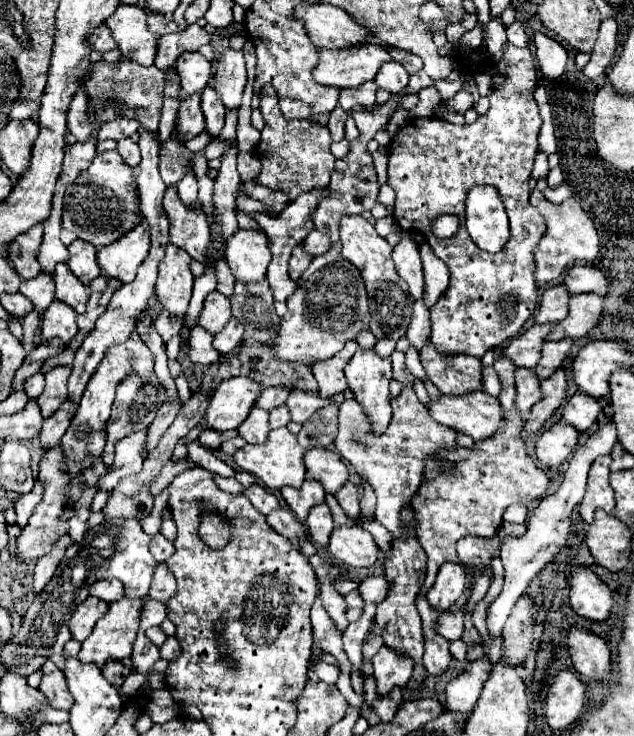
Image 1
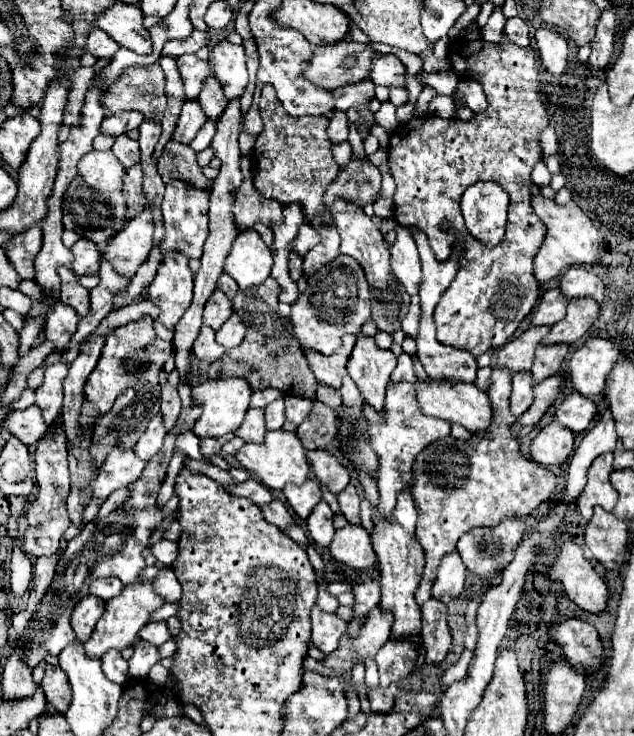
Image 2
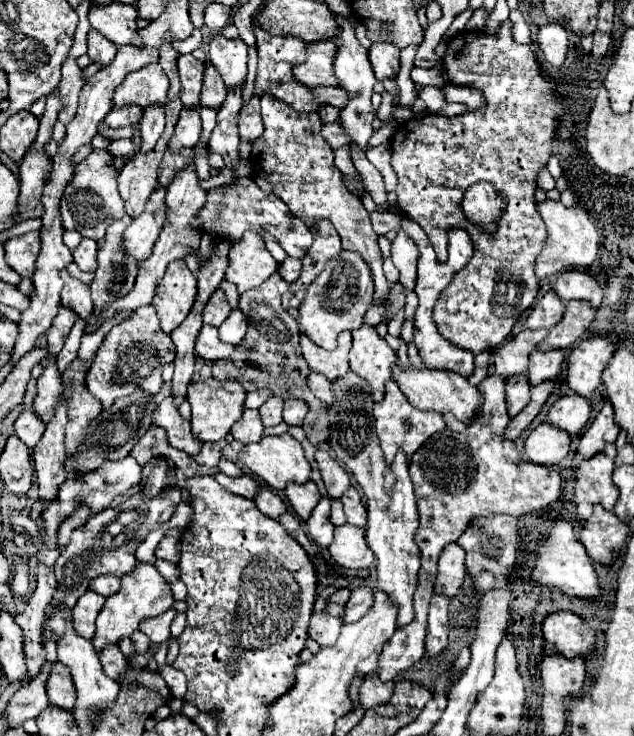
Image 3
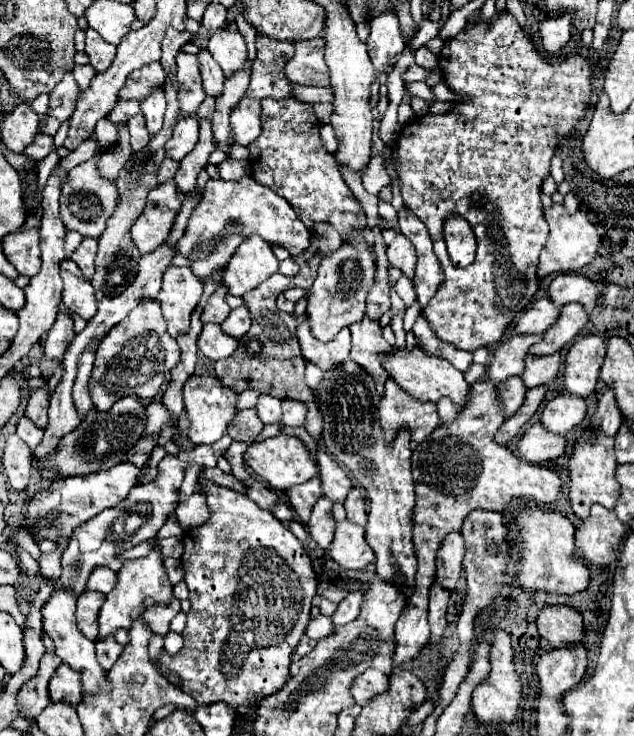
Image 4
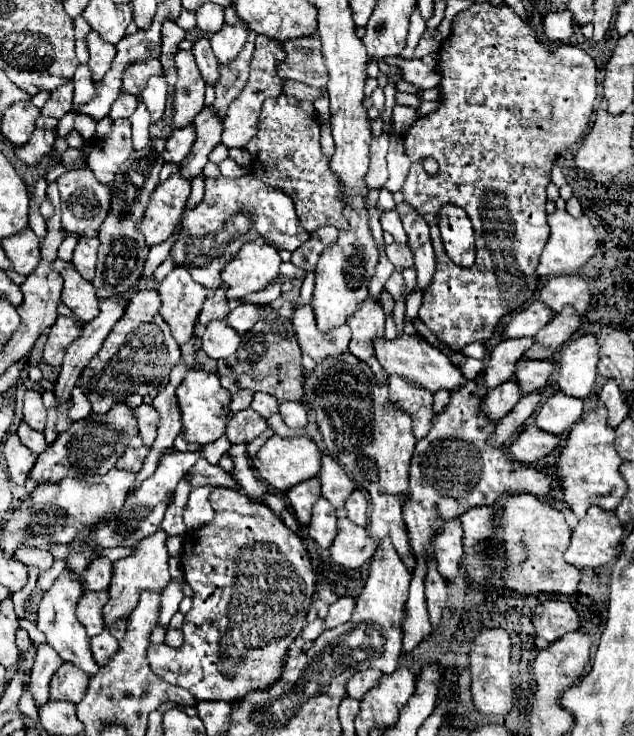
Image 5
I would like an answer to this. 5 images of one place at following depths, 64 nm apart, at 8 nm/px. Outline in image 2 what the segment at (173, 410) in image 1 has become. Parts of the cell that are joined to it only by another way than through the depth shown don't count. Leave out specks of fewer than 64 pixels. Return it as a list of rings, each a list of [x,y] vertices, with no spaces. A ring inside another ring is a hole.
[[[156,414],[150,422],[150,426],[146,428],[146,432],[142,434],[142,438],[138,440],[138,444],[134,446],[134,452],[146,462],[148,458],[152,458],[154,454],[158,454],[158,450],[162,448],[164,436],[166,436],[166,426],[162,422],[162,414]]]

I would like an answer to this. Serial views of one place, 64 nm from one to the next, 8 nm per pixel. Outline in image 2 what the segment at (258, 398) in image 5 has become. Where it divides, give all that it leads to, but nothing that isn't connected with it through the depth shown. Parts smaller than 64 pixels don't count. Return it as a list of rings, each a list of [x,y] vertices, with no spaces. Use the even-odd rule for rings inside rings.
[[[274,400],[266,410],[266,426],[268,430],[276,430],[276,428],[282,428],[284,420],[286,420],[286,414],[284,414],[284,400]]]

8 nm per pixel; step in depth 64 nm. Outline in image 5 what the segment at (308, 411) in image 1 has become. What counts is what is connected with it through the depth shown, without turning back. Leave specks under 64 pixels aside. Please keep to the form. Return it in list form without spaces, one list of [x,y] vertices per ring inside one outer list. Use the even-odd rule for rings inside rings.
[[[282,402],[280,404],[280,414],[290,428],[302,428],[308,424],[308,414],[306,408],[298,402]]]

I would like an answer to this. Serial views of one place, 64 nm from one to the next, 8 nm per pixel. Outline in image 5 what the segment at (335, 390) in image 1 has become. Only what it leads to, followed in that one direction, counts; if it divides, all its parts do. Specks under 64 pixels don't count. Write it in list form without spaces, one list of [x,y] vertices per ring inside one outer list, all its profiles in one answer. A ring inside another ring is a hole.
[[[304,306],[304,308],[294,310],[292,324],[294,324],[294,332],[296,332],[302,352],[312,356],[314,362],[322,362],[324,358],[338,356],[348,350],[350,328],[340,326],[338,330],[332,330],[330,334],[318,334],[312,306]]]

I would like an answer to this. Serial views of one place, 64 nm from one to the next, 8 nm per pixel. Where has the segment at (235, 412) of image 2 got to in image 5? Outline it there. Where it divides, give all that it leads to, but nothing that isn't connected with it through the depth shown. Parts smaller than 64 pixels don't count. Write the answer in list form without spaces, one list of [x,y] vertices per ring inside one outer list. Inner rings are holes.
[[[194,368],[186,376],[186,380],[178,386],[176,394],[178,394],[180,410],[182,410],[182,426],[186,428],[186,442],[210,444],[210,442],[218,440],[220,436],[224,436],[226,422],[232,414],[232,410],[230,410],[232,394],[226,388],[222,388],[220,378],[216,374],[208,374],[204,370]]]

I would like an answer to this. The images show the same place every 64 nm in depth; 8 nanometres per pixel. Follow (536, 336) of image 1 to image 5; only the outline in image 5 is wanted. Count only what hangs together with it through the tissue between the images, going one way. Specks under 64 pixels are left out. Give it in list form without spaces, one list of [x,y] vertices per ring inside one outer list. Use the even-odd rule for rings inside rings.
[[[512,338],[502,340],[490,354],[488,366],[482,374],[482,382],[488,390],[494,386],[500,386],[502,382],[508,382],[514,376],[518,360],[524,356],[524,352],[534,344],[534,338]]]

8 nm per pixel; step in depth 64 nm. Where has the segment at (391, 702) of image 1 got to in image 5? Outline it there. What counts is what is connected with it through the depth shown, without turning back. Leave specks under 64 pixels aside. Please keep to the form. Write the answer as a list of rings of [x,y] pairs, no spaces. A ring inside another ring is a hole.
[[[362,670],[362,672],[356,672],[350,682],[348,682],[348,696],[356,698],[356,700],[362,700],[366,692],[370,692],[372,688],[378,686],[380,682],[380,676],[382,672],[380,670]]]

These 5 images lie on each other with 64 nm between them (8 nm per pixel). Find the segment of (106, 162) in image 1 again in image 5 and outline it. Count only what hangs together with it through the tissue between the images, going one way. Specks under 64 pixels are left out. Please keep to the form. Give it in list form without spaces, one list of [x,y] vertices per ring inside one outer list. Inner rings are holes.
[[[82,164],[82,168],[66,172],[58,180],[60,196],[62,196],[62,226],[66,232],[76,232],[82,236],[96,236],[104,218],[110,212],[110,186],[104,186],[96,180],[88,164]]]

